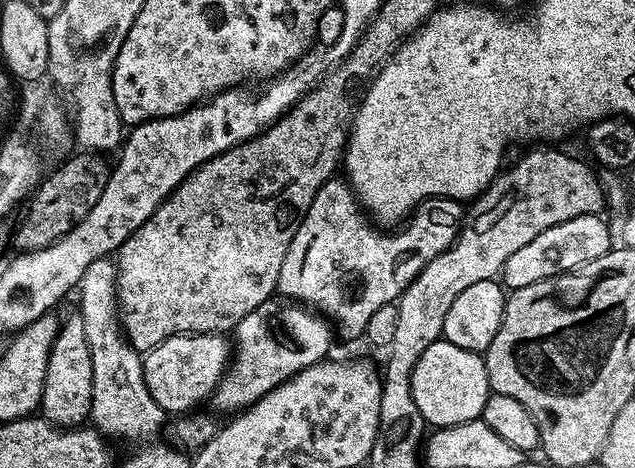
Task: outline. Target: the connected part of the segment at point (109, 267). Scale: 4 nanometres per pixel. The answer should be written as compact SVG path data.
M98 257L85 271L77 286L79 309L77 316L85 327L85 339L91 356L91 415L90 424L104 434L128 437L135 441L139 433L155 429L165 420L157 399L145 387L143 359L140 350L134 349L121 324L119 299L115 287L117 265L107 257Z

